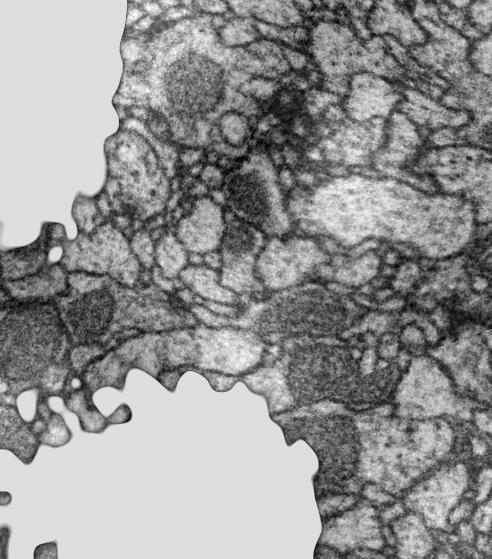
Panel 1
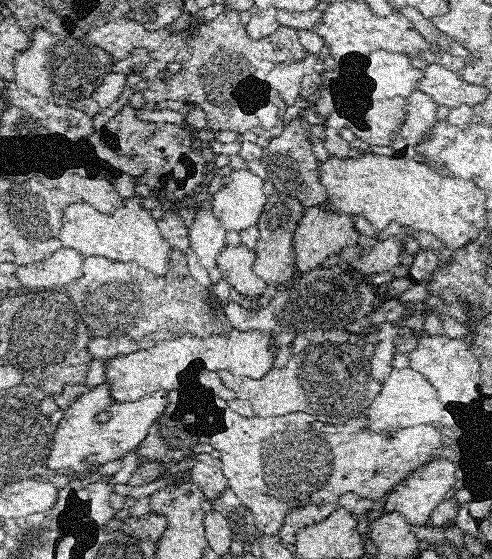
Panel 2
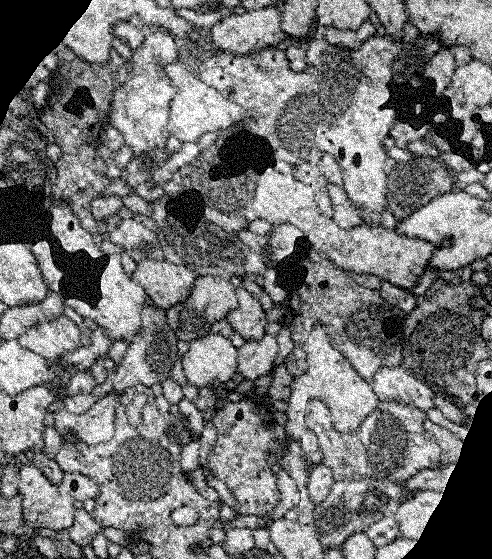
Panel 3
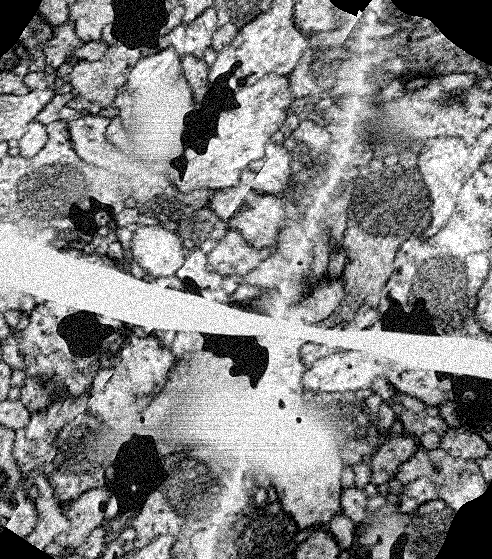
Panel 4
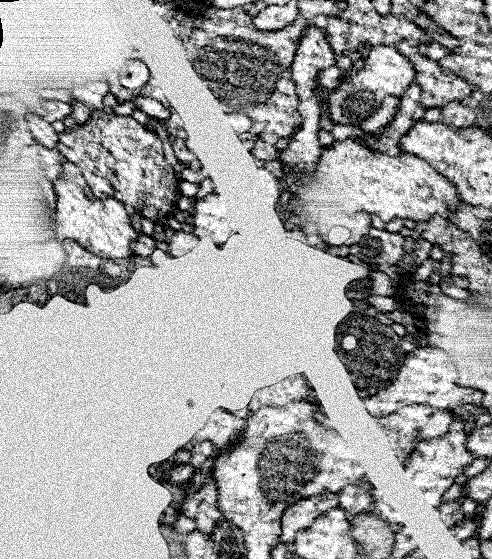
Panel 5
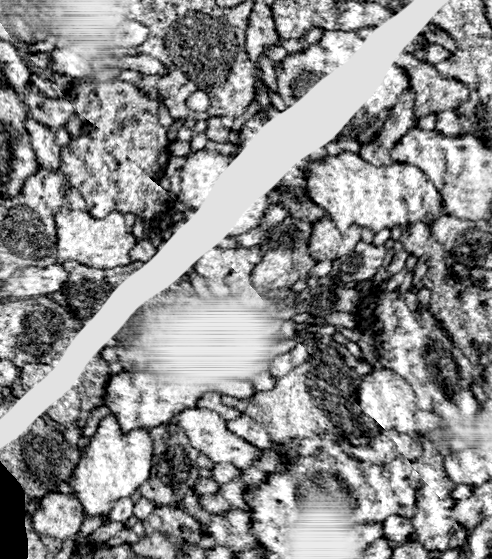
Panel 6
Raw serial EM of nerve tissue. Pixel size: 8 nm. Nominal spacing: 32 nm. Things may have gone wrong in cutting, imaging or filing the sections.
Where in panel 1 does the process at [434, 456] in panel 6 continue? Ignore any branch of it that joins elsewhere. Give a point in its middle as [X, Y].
[433, 499]

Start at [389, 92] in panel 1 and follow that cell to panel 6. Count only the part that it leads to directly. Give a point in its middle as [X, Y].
[306, 79]

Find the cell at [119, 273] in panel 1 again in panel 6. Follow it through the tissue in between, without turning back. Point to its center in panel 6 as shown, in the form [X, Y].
[103, 245]

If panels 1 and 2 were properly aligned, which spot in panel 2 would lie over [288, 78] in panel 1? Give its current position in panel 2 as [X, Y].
[307, 64]

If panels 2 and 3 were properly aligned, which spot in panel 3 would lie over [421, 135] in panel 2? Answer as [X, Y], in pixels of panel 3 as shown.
[29, 303]

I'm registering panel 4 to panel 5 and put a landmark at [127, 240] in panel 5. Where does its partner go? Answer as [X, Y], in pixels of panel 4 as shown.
[153, 351]

